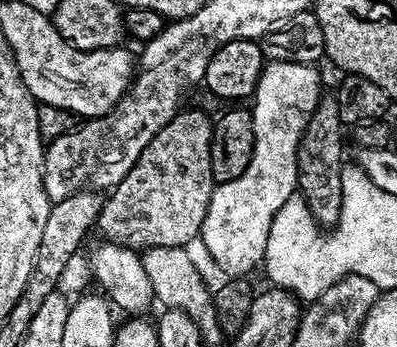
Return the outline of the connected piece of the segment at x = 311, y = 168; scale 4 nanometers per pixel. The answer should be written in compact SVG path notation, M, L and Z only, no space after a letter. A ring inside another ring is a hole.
M322 94L307 129L297 146L297 185L299 195L304 199L318 226L332 229L340 221L340 207L343 201L342 168L345 147L341 144L343 124L339 117L336 94Z

